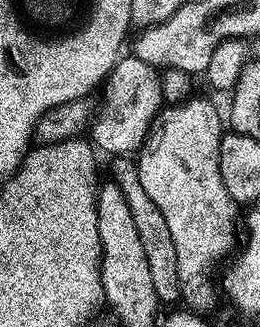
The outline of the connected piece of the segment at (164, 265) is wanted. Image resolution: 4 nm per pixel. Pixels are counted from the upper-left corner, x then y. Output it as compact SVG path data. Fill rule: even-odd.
M119 157L114 160L110 178L125 195L125 202L129 205L129 213L133 215L133 222L137 225L137 237L141 237L141 246L145 249L145 257L149 264L149 274L153 281L153 289L157 293L160 304L178 304L179 282L177 281L177 249L173 246L173 233L169 233L169 225L165 225L165 217L161 217L161 209L153 205L149 193L141 185L139 168L136 160L131 157Z

